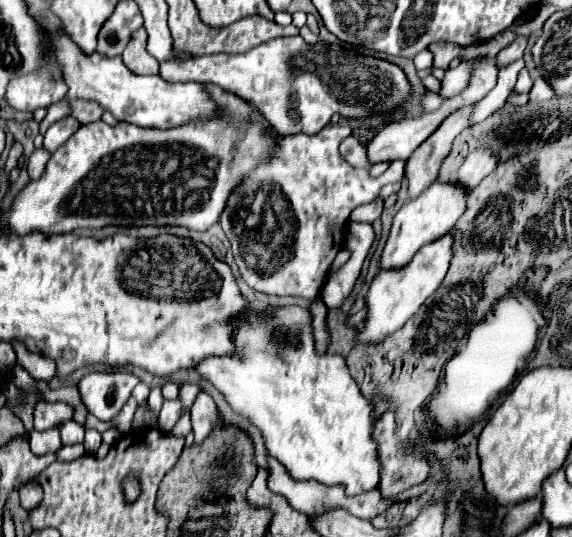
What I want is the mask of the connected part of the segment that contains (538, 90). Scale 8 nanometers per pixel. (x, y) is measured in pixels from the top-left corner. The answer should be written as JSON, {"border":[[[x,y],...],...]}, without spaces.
{"border":[[[538,77],[530,89],[530,101],[532,103],[540,103],[540,101],[548,101],[552,99],[552,87],[548,87],[548,83],[544,83],[542,77]]]}

